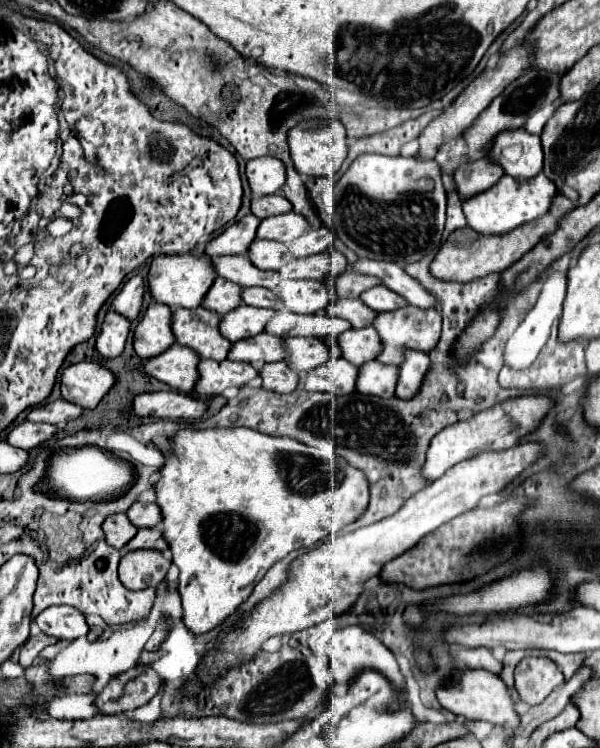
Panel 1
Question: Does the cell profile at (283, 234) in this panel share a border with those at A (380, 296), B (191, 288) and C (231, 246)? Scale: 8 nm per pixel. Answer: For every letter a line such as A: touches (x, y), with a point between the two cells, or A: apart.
A: apart
B: apart
C: touches (256, 229)

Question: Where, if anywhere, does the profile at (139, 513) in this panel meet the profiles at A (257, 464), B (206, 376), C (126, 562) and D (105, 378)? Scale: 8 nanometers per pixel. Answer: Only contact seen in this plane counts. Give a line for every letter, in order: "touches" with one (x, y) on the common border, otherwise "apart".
A: touches (158, 505)
B: apart
C: apart
D: apart

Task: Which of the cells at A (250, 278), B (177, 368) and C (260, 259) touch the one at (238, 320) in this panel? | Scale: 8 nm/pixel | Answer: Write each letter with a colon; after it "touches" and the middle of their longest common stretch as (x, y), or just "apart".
A: apart
B: apart
C: apart

